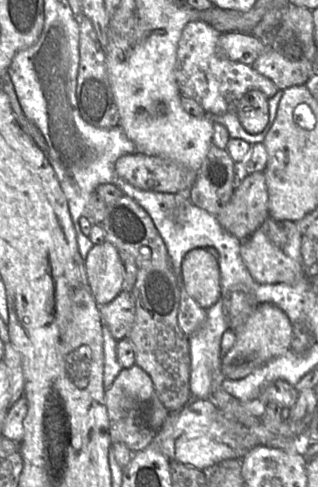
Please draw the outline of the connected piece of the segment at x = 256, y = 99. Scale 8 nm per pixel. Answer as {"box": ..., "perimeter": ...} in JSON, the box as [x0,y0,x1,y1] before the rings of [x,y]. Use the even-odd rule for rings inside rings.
{"box":[236,89,269,135],"perimeter":[[[257,89],[244,94],[237,105],[236,114],[242,127],[250,134],[258,135],[269,120],[269,99]]]}

